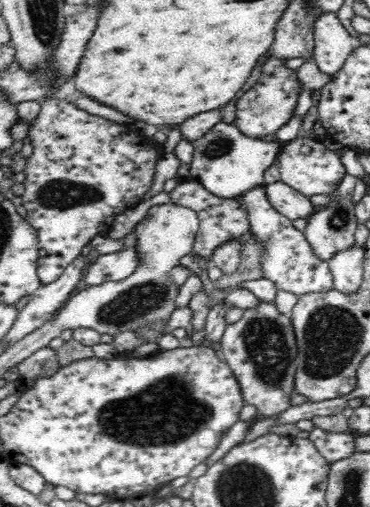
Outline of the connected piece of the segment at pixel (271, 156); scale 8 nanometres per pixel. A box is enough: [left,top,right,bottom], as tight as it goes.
[190,120,282,198]

